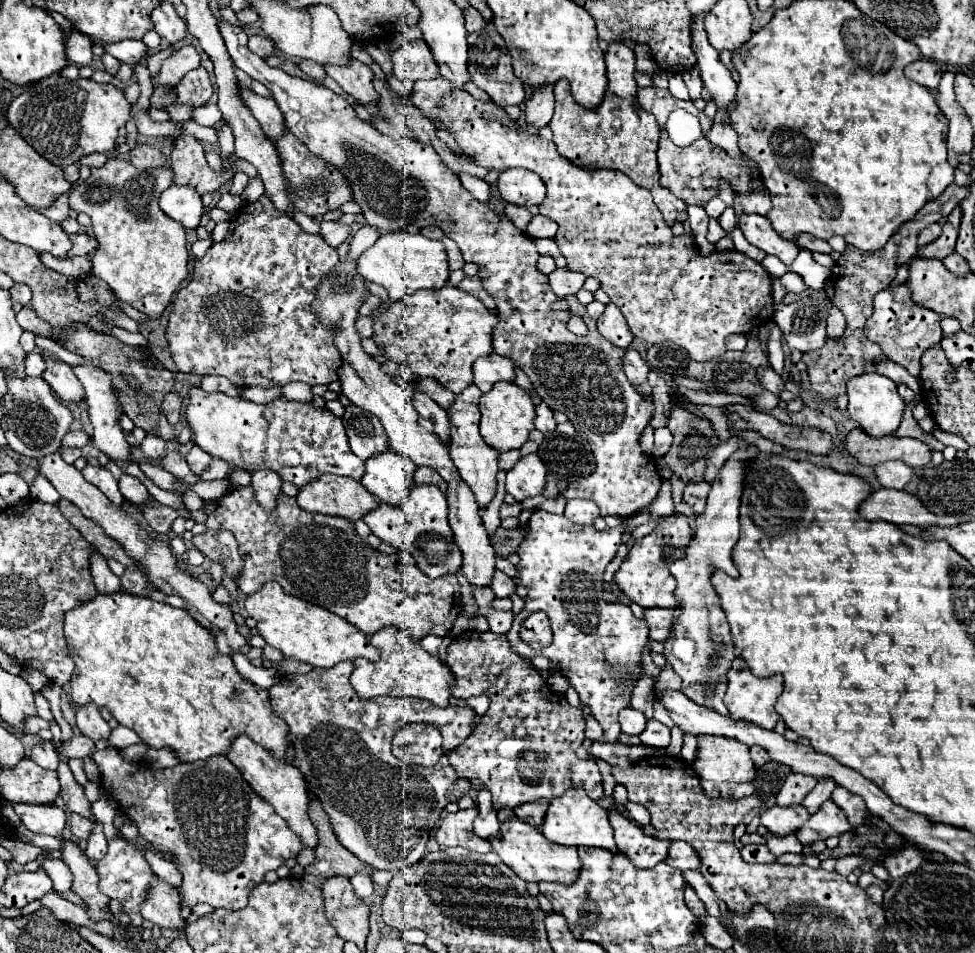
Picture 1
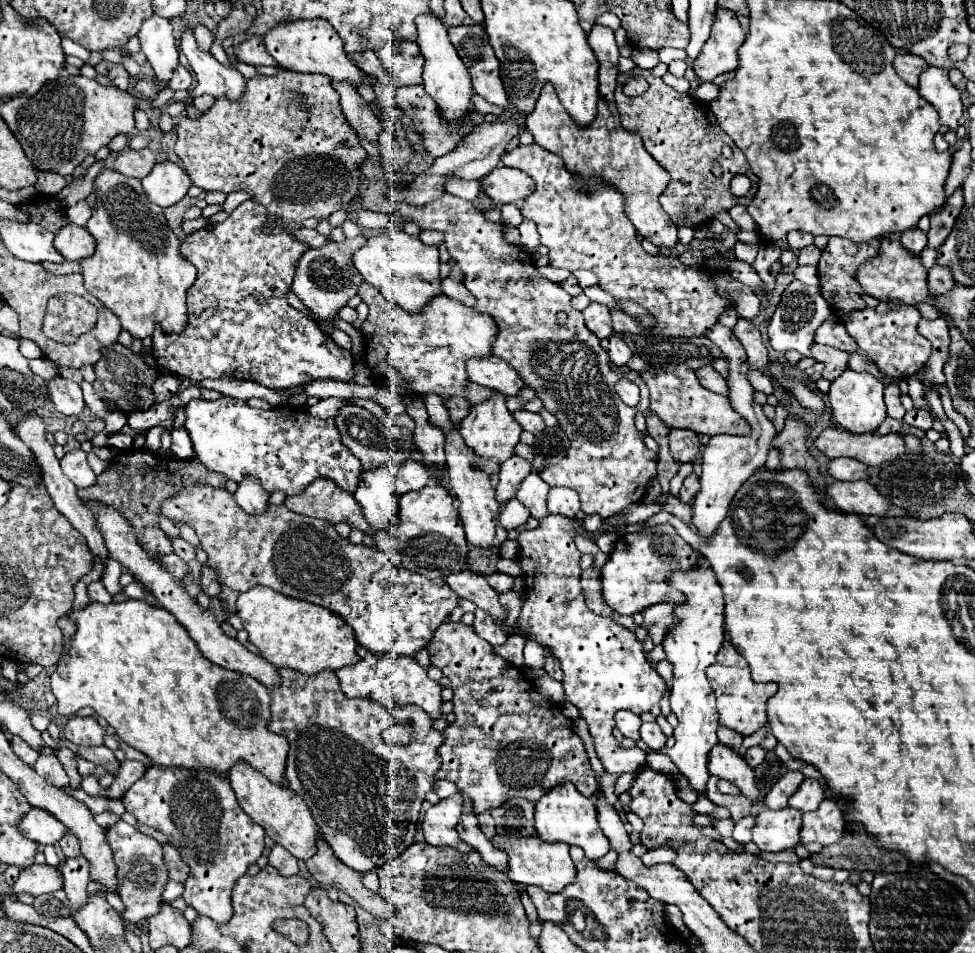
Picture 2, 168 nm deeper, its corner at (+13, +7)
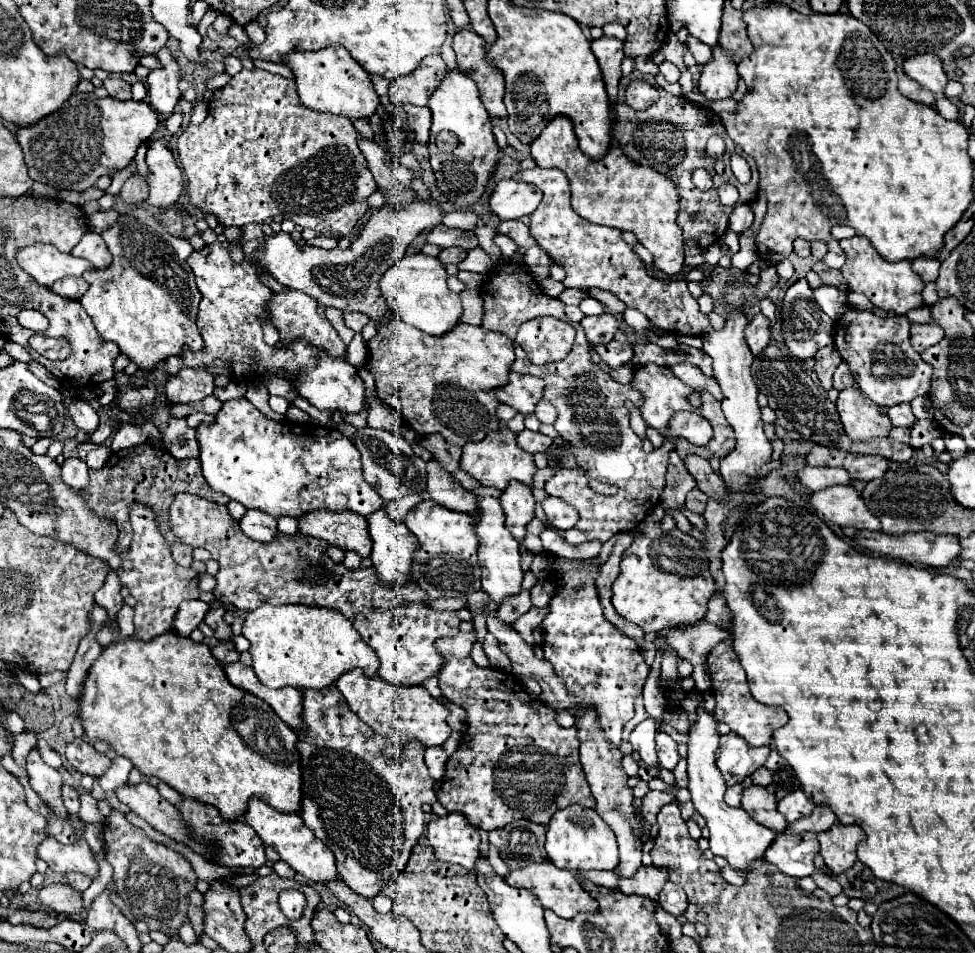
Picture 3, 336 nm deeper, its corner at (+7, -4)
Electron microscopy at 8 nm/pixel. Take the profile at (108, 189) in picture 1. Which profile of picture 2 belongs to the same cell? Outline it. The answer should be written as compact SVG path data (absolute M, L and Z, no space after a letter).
M102 169L94 181L94 191L86 197L86 203L92 209L86 229L96 239L94 255L80 261L86 289L120 317L124 329L140 339L152 335L154 323L160 323L168 333L182 331L188 323L186 289L196 279L196 267L180 257L178 237L168 227L162 209L148 201L140 179L126 177L116 169Z

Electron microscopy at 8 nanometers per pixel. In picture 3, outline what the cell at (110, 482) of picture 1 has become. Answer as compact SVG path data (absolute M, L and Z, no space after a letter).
M68 458L62 464L62 480L74 490L82 490L88 486L88 466L80 458Z

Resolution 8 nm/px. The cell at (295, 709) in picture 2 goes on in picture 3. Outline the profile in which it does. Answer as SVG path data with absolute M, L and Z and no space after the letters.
M332 684L324 690L304 692L304 724L306 730L298 732L298 752L302 756L302 808L300 816L304 824L320 838L336 858L340 880L356 894L372 900L380 894L382 886L402 872L408 864L414 844L424 830L424 802L436 802L432 790L434 780L424 764L424 748L420 744L408 744L400 762L390 762L382 756L382 736L370 732L354 712L350 712L344 696Z

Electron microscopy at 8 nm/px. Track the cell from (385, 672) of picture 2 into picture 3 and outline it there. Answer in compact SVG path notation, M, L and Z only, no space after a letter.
M350 670L342 674L336 682L338 690L342 692L346 704L350 710L364 722L368 724L376 734L386 738L386 746L382 754L388 760L400 760L404 756L404 748L408 742L420 742L424 748L428 746L442 746L448 736L450 736L450 726L446 724L446 718L450 710L434 700L428 690L422 688L394 688L392 684L386 684L384 680L376 680L362 676L358 670Z

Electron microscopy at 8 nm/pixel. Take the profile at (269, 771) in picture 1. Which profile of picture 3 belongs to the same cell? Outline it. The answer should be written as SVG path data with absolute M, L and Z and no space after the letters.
M252 798L250 806L248 806L248 812L244 814L244 818L246 818L244 822L254 832L258 832L260 840L266 846L274 848L278 852L278 856L286 864L290 864L290 868L294 872L298 872L304 878L308 878L312 882L318 882L318 884L326 884L326 882L338 878L336 868L334 868L334 854L314 836L314 832L310 832L310 828L306 828L306 824L302 822L302 818L298 814L286 816L286 814L274 812L268 804L262 804L258 798Z

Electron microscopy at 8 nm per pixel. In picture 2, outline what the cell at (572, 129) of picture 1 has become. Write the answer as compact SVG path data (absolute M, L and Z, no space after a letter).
M594 25L588 35L588 43L600 63L600 101L598 101L598 115L586 127L578 125L562 107L554 85L546 83L540 91L534 111L526 117L526 129L534 135L534 141L560 155L566 163L566 169L574 175L598 175L604 181L610 181L620 189L626 197L626 213L632 219L636 231L650 239L658 247L674 247L678 243L678 229L668 217L668 213L658 203L658 195L668 185L668 173L656 163L656 159L644 149L640 135L626 131L620 125L618 107L614 103L614 89L618 77L618 45L614 41L614 31L608 27Z

